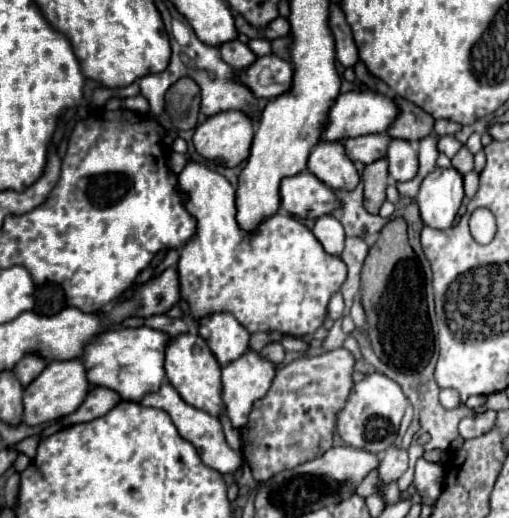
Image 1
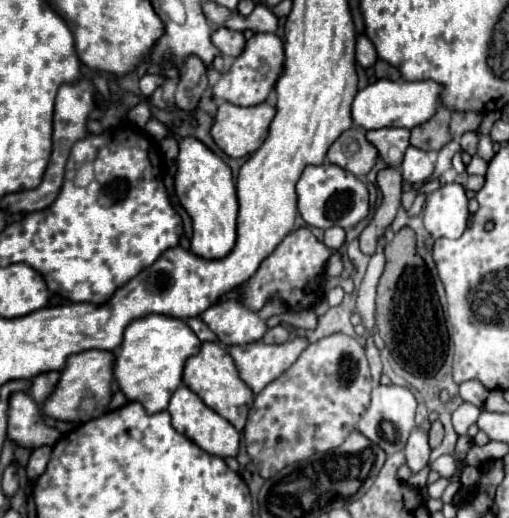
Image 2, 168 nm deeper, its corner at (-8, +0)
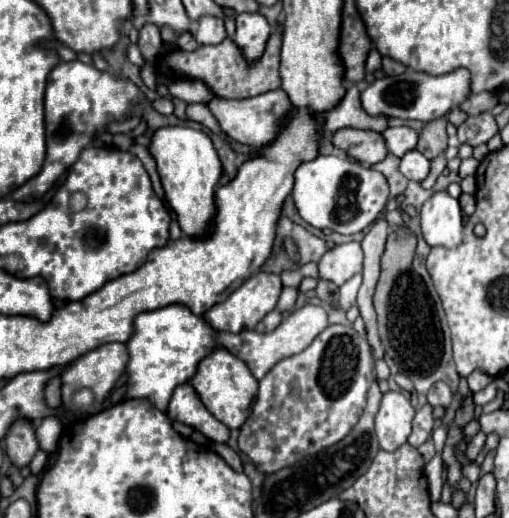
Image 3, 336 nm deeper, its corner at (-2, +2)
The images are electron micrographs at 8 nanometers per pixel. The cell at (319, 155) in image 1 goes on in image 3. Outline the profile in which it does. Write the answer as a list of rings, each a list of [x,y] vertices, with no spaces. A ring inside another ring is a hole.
[[[345,127],[345,129],[337,129],[331,135],[331,141],[337,151],[345,153],[347,157],[351,157],[359,163],[375,165],[375,163],[383,161],[387,155],[387,147],[383,143],[383,137],[377,131],[363,131],[363,129]]]

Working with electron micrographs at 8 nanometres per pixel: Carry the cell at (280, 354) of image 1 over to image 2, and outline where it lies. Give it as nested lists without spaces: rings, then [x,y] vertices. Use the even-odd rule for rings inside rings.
[[[277,325],[277,327],[267,329],[267,333],[263,335],[263,341],[265,343],[285,343],[287,339],[289,339],[289,331],[283,325]]]

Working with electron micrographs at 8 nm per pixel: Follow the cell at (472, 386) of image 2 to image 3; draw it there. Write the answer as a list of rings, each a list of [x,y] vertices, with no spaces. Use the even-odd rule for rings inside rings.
[[[473,371],[469,377],[467,377],[467,383],[469,383],[469,389],[471,389],[471,393],[477,393],[477,391],[481,391],[487,383],[491,383],[493,381],[493,377],[489,377],[489,375],[483,375],[481,371]]]

